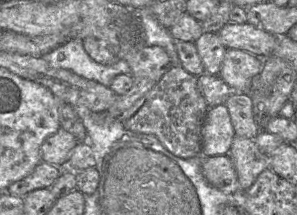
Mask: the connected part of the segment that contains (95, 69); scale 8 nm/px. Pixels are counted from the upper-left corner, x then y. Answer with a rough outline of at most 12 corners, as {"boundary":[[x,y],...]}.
{"boundary":[[70,39],[42,56],[53,68],[69,70],[109,87],[131,75],[123,59],[95,62],[81,39]]}

